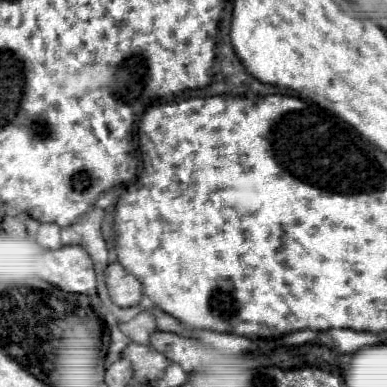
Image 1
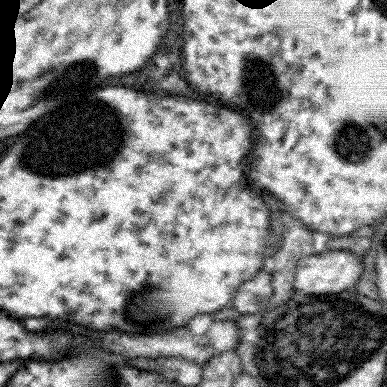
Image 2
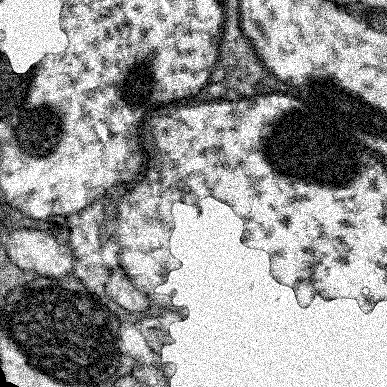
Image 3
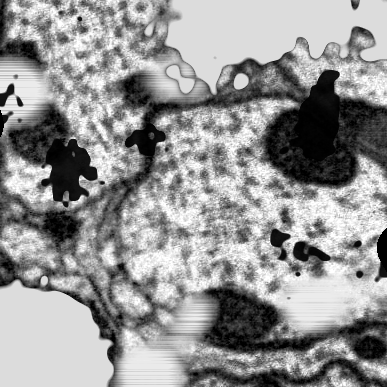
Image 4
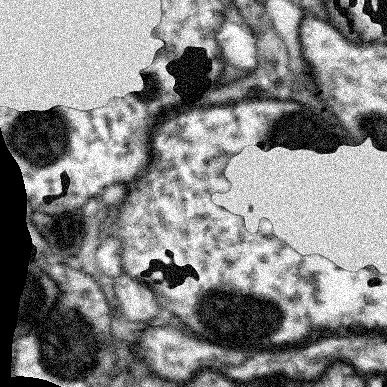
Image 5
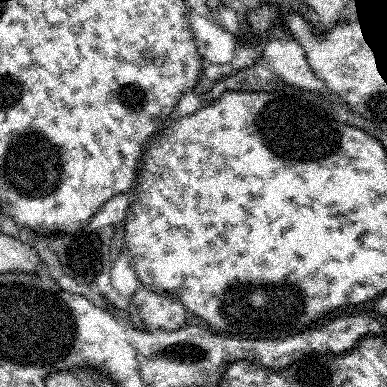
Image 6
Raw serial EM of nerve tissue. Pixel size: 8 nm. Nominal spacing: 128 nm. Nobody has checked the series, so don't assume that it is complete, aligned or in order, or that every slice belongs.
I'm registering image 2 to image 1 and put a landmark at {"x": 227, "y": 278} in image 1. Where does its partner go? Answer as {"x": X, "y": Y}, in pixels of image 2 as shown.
{"x": 152, "y": 275}

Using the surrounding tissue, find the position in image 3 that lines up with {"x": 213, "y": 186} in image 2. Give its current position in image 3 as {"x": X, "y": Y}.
{"x": 174, "y": 184}

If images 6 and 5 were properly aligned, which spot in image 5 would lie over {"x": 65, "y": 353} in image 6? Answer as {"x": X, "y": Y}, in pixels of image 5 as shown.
{"x": 38, "y": 327}

